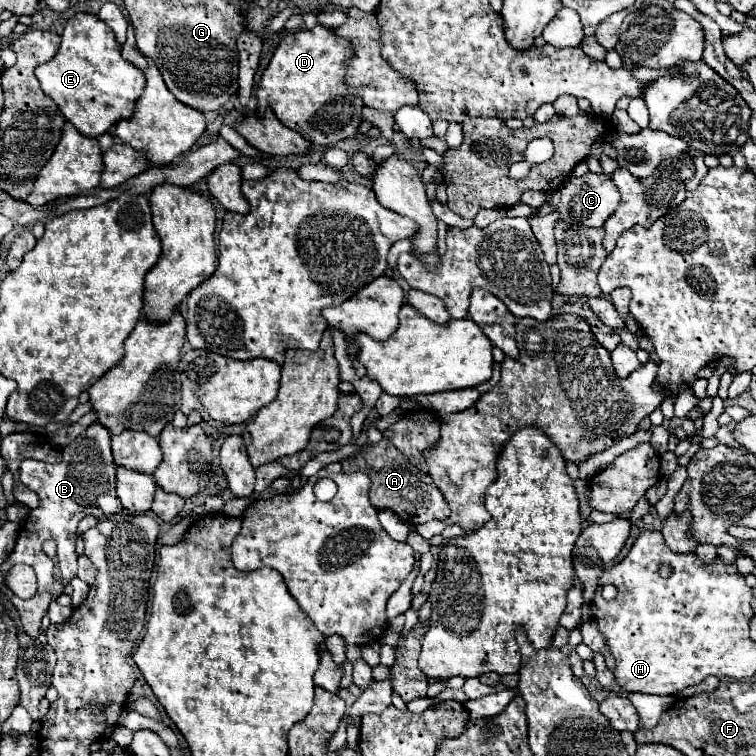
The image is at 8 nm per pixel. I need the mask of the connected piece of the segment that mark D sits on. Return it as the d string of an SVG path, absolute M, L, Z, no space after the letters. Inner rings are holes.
M317 25L311 31L289 33L277 47L269 67L257 85L257 113L273 109L275 117L289 129L295 129L313 145L335 145L357 133L361 123L361 99L345 89L345 61L351 45L335 37L331 29Z

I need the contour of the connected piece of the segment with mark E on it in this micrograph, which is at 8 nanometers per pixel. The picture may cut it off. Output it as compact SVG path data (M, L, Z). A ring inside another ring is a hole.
M77 13L67 21L59 53L49 63L39 65L35 75L65 119L91 139L107 133L121 119L131 119L137 97L145 89L145 73L121 57L121 45L117 45L109 27L97 15L89 13Z

